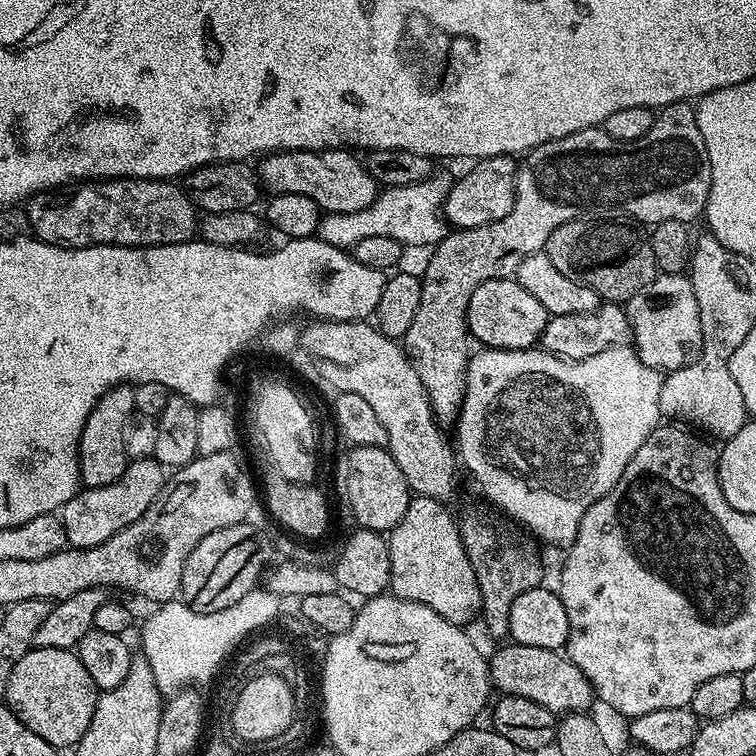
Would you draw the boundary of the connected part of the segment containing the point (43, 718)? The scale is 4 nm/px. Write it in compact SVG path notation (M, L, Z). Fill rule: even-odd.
M29 647L28 652L14 666L10 682L2 694L9 708L16 713L38 738L50 742L58 750L71 749L86 734L90 718L94 718L94 706L98 689L90 670L82 666L75 651Z

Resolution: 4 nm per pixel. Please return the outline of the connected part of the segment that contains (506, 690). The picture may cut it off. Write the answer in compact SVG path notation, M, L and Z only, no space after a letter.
M505 643L488 660L488 674L491 687L495 691L497 688L497 693L530 698L530 702L538 702L538 706L546 706L546 710L557 714L584 714L594 704L592 684L586 674L574 666L567 654L555 648Z

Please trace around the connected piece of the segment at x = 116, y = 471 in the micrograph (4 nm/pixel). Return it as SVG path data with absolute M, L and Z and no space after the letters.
M120 384L112 388L98 401L94 410L90 410L90 418L82 426L82 438L78 450L78 466L80 467L80 483L84 488L110 486L126 470L130 462L128 456L128 423L132 420L132 411L136 408L135 387Z

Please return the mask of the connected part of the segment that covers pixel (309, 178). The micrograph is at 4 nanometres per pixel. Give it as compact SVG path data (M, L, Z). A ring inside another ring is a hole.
M327 148L321 152L274 152L258 164L259 182L269 193L306 194L325 213L352 214L365 210L378 195L376 179L368 173L365 161L343 148Z

